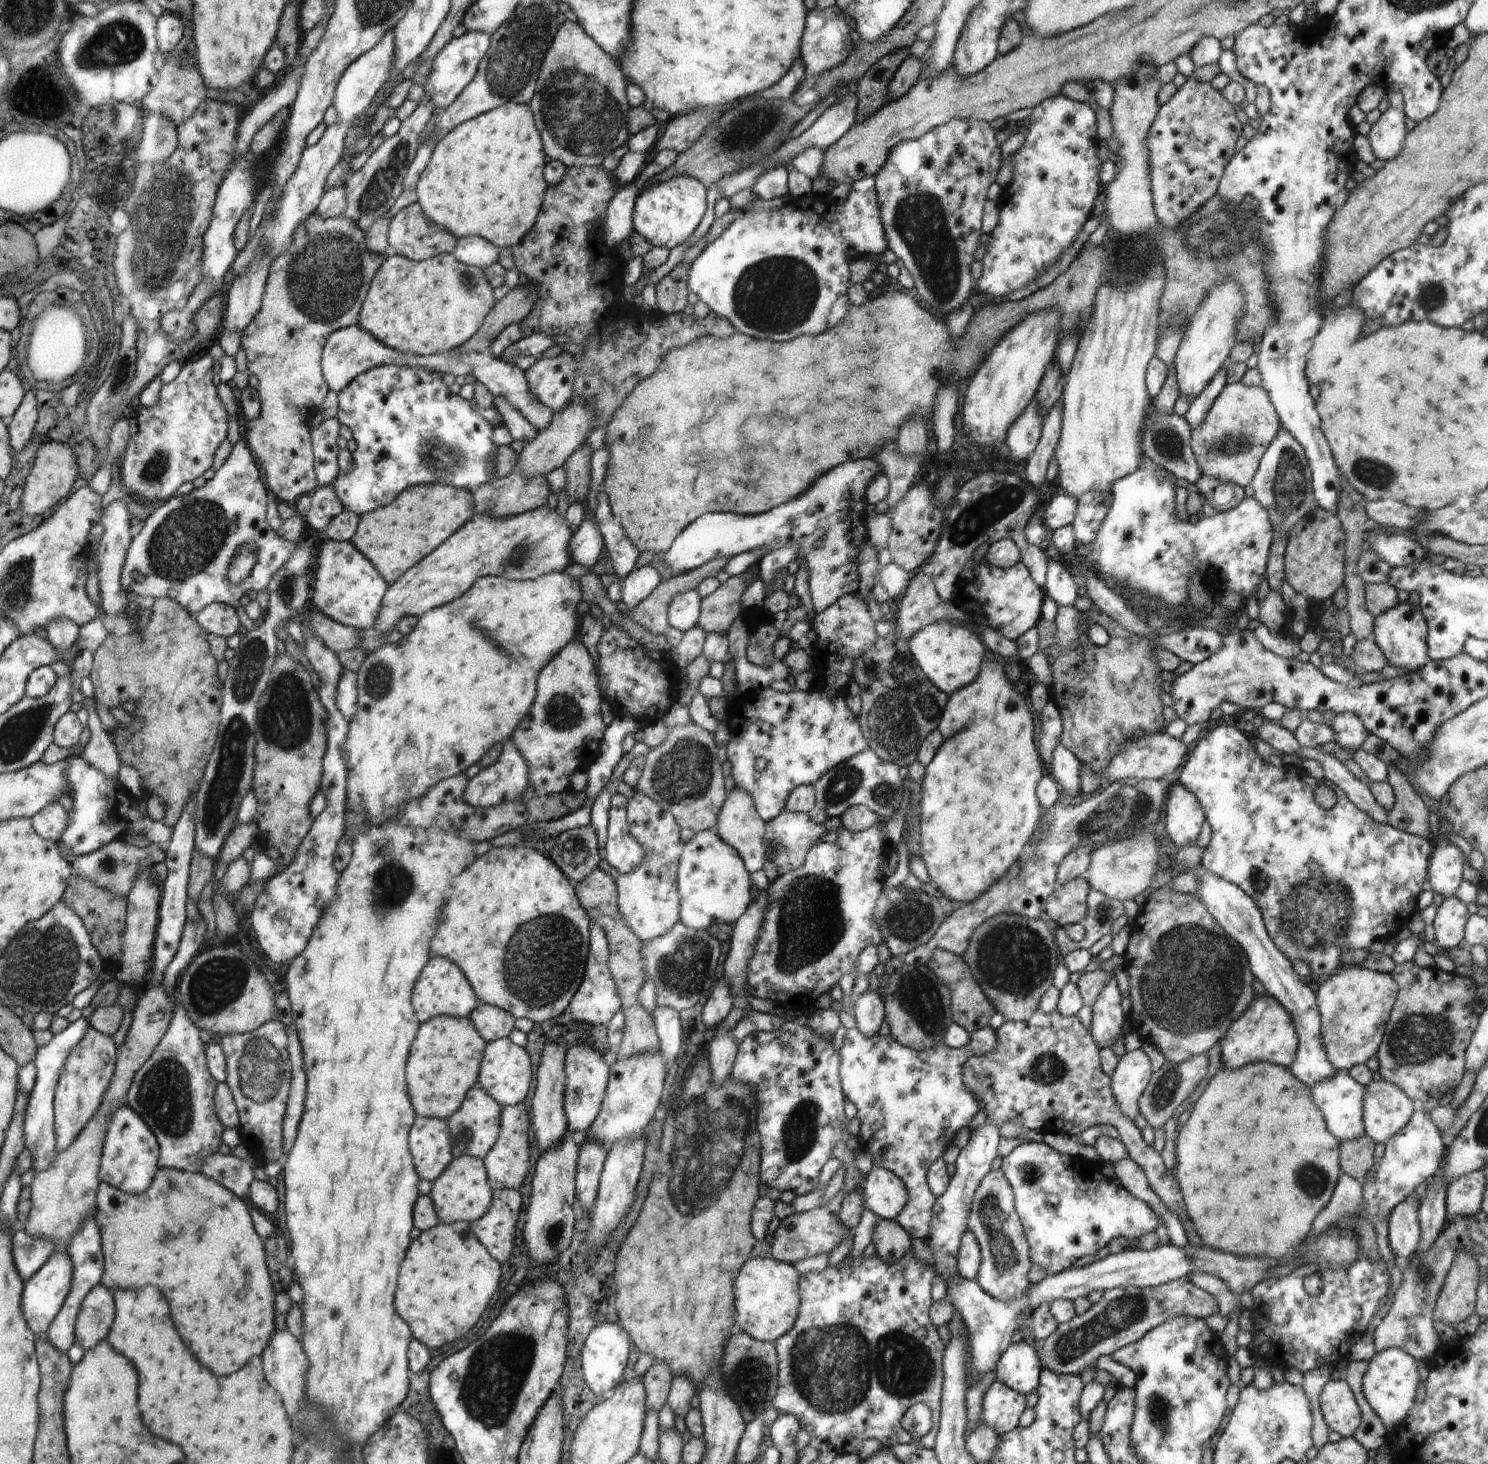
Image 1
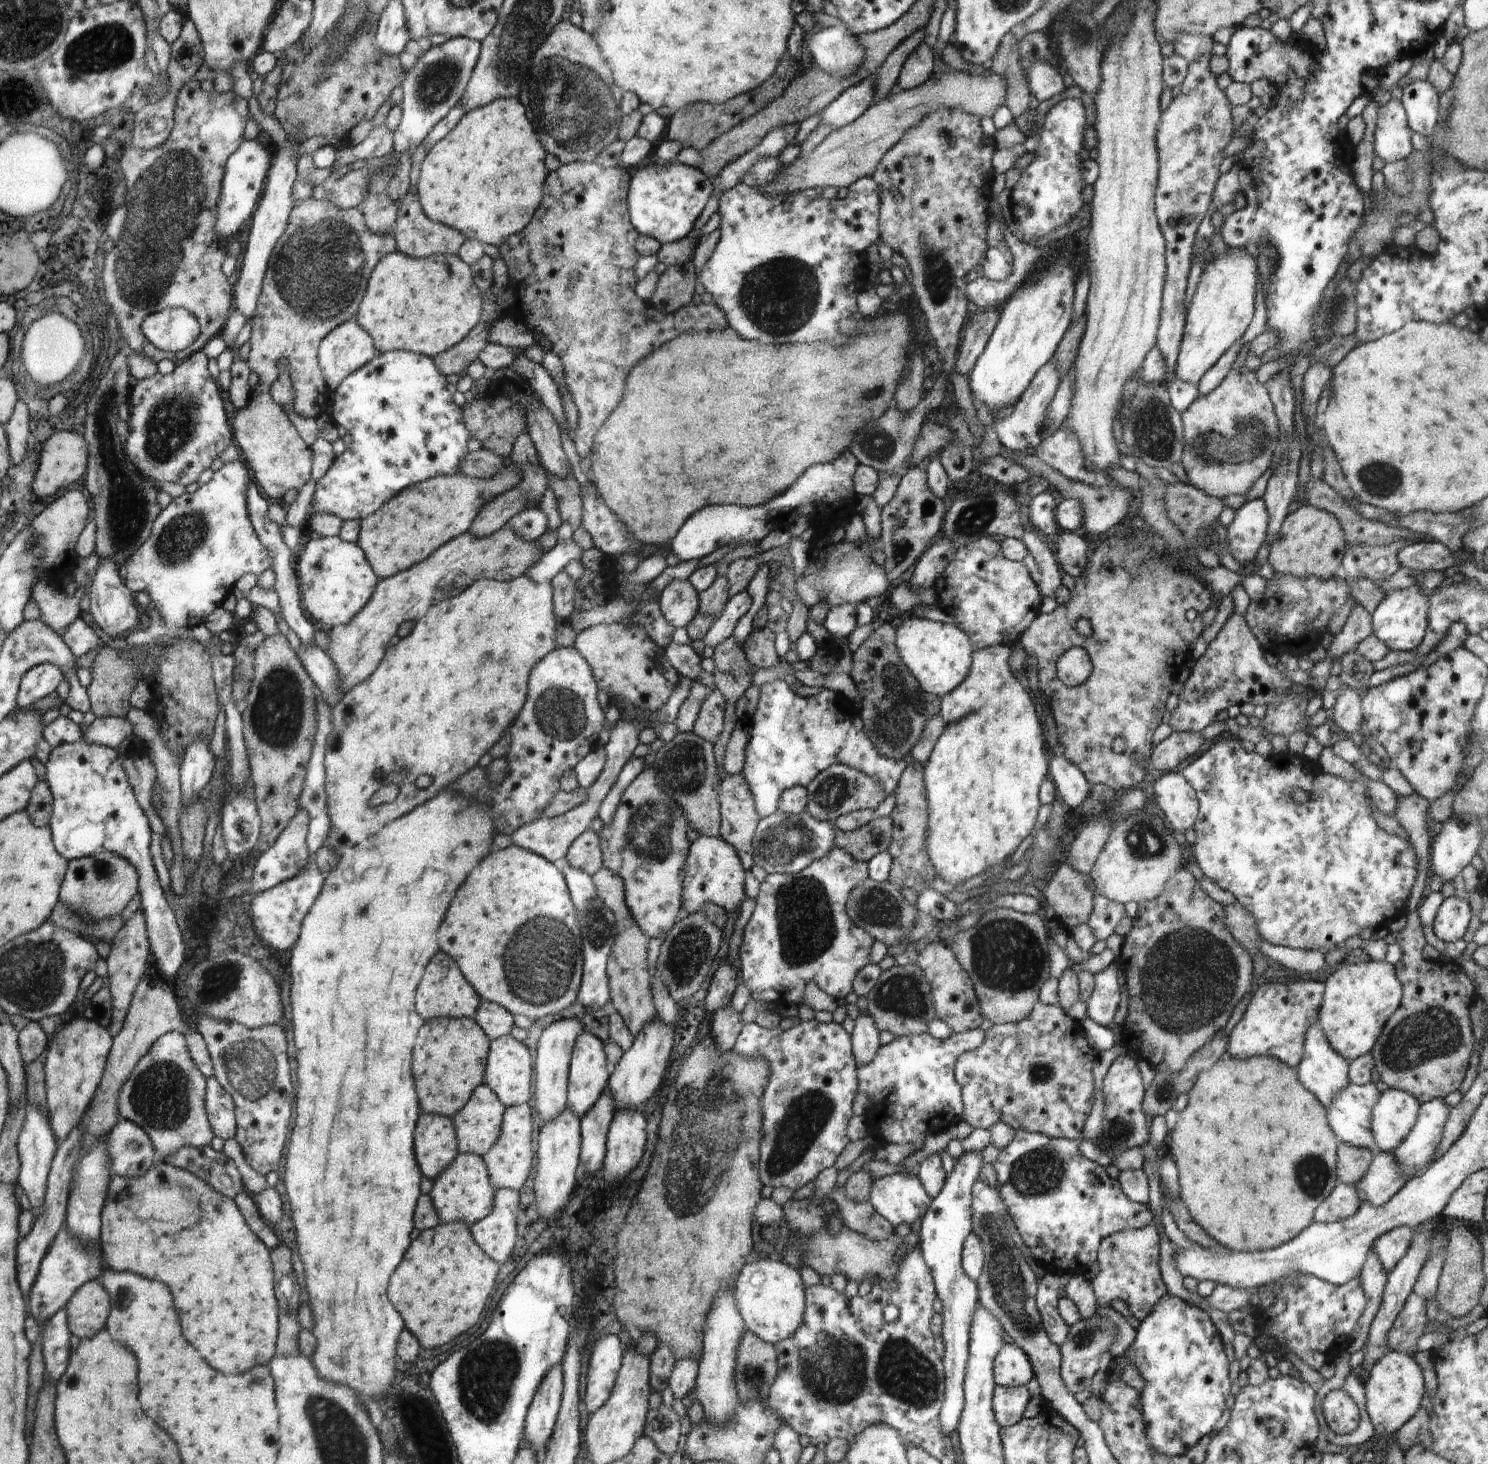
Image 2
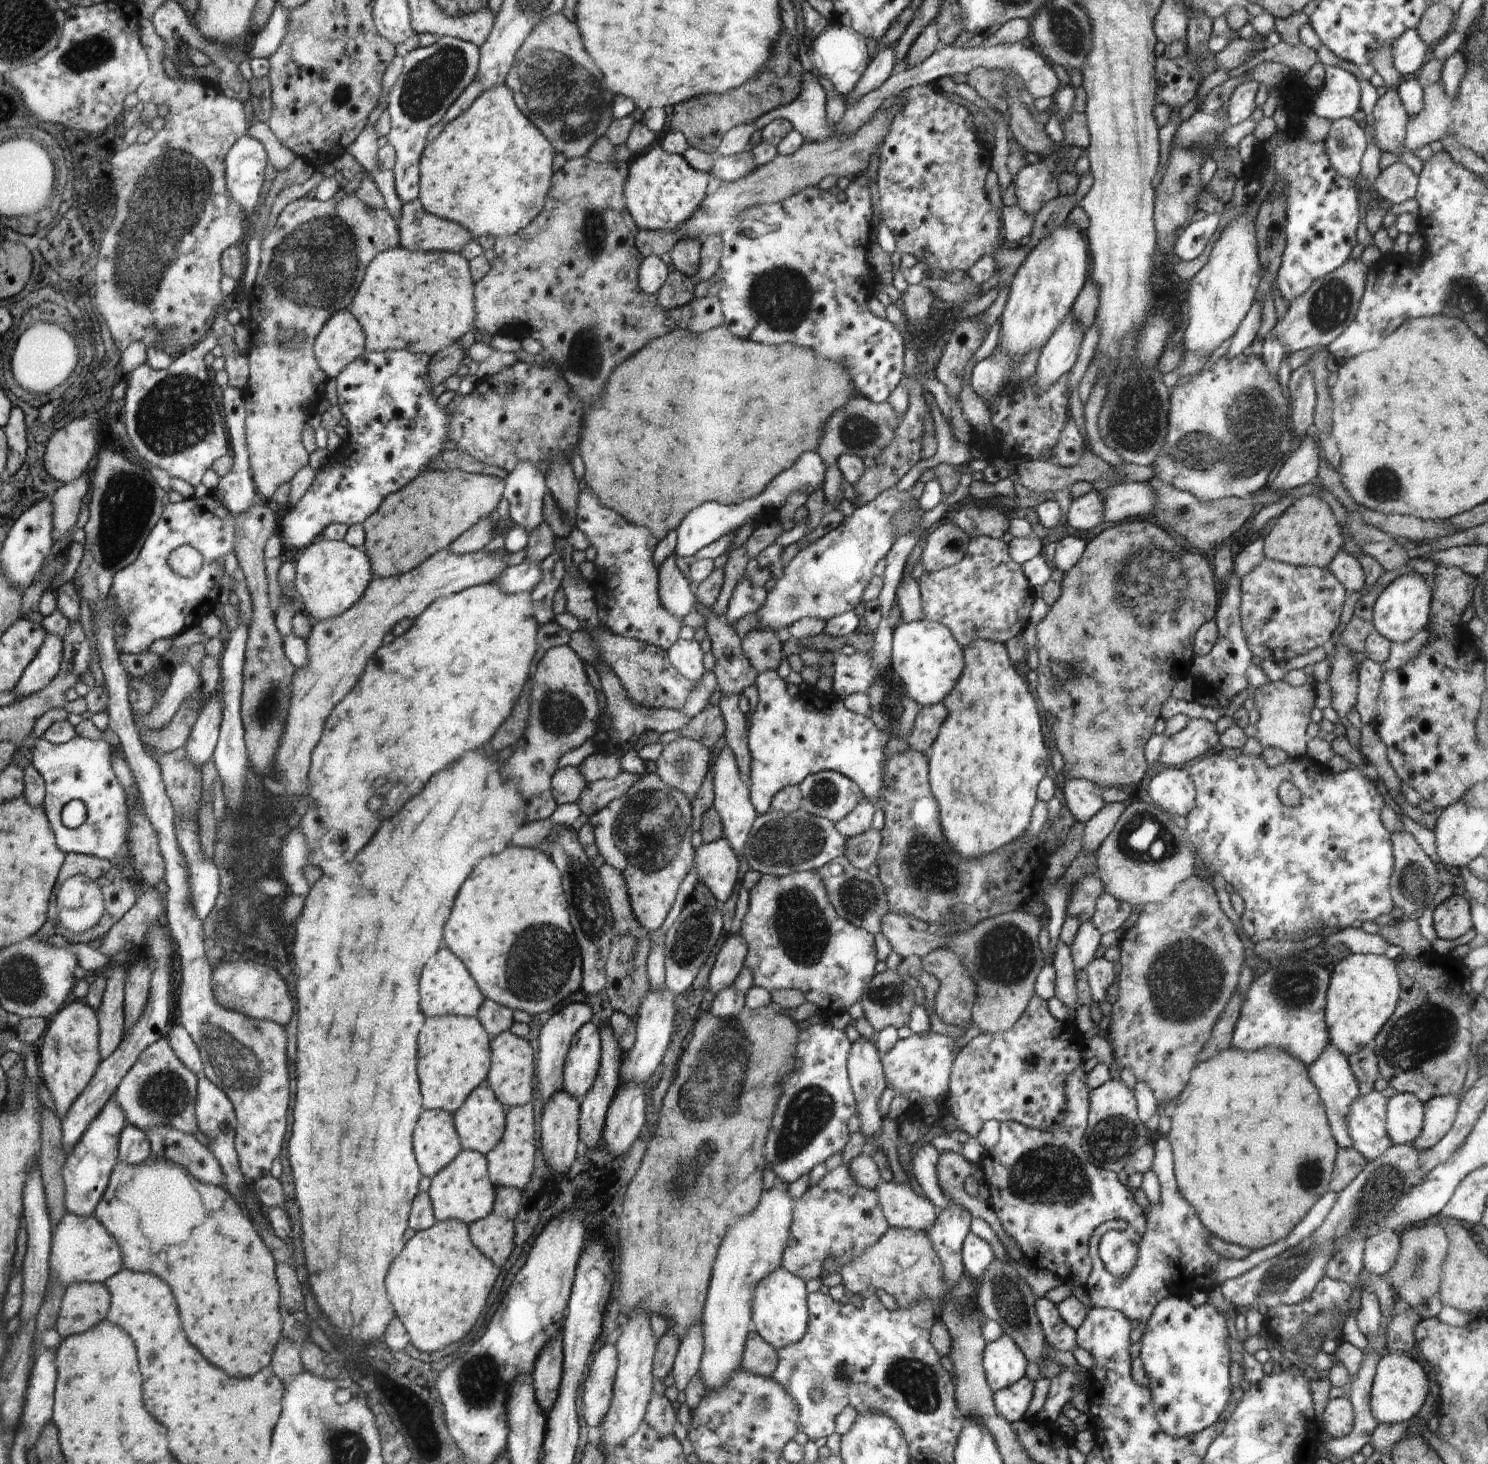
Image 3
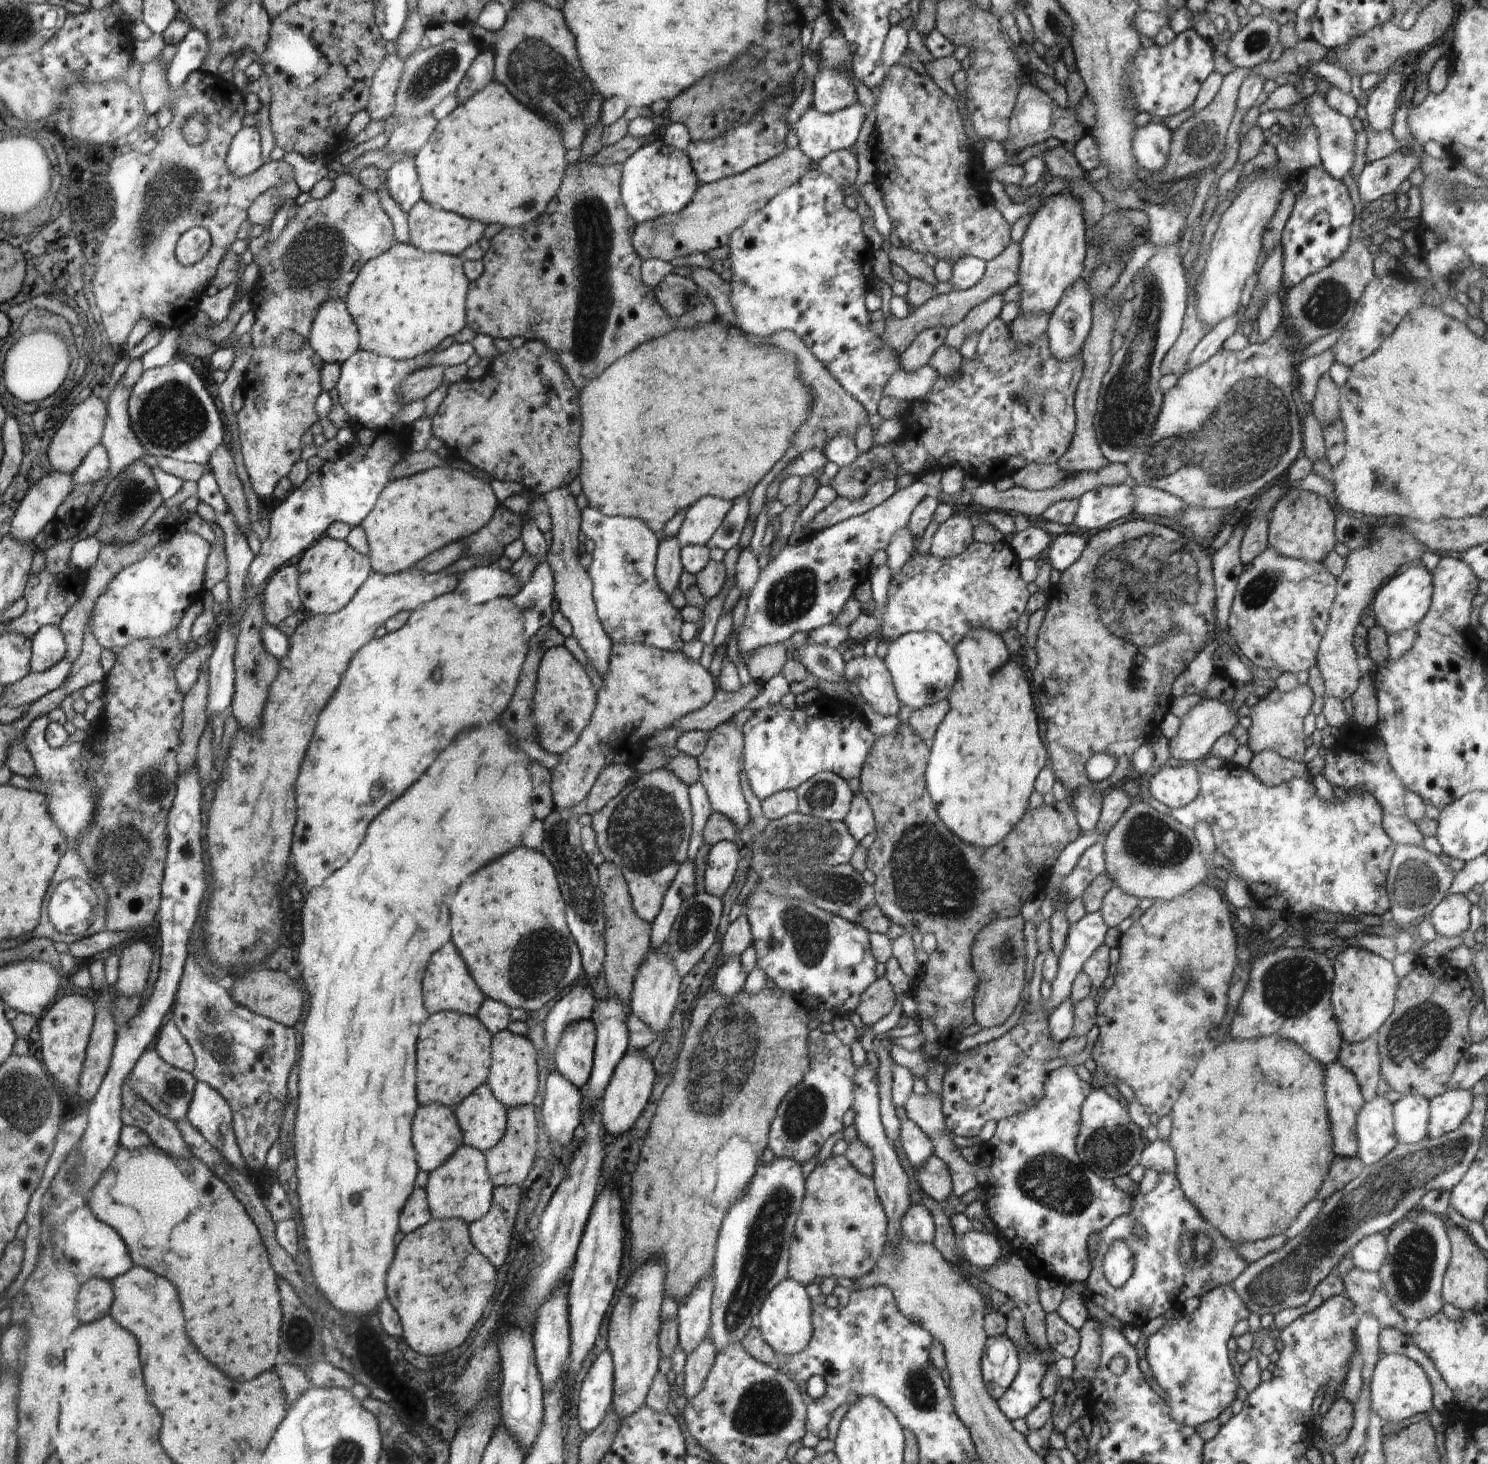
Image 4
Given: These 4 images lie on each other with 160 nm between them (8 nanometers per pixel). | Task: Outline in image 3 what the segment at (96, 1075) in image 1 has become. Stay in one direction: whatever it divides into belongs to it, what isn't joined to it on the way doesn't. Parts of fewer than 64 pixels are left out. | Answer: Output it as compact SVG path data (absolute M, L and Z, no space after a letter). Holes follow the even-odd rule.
M69 1002L40 1042L40 1075L53 1094L56 1112L64 1120L87 1091L105 1061L102 1056L102 1026L96 1009L84 1002Z

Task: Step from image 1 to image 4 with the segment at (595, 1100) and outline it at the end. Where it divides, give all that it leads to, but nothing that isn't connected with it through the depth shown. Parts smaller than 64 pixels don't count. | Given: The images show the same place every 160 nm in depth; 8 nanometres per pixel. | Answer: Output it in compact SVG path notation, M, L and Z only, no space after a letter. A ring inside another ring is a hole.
M578 1020L564 1032L564 1040L558 1044L555 1065L566 1080L586 1088L594 1071L595 1046L598 1042L598 1030L591 1020Z

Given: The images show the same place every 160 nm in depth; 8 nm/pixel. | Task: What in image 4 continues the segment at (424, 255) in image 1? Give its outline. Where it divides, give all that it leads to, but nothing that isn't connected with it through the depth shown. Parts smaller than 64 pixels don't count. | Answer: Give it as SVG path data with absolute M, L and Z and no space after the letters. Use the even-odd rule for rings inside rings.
M422 199L410 208L407 213L407 222L410 245L423 252L440 252L450 255L461 255L468 246L478 243L486 228L482 222L468 220L454 212L446 212Z

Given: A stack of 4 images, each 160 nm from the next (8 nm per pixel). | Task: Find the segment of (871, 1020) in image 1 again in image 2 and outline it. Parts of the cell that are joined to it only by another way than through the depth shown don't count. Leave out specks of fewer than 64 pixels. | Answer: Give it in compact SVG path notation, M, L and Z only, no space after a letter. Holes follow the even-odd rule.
M868 1012L859 1014L855 1019L854 1030L851 1034L851 1047L854 1049L856 1064L861 1067L872 1062L881 1047L879 1029Z

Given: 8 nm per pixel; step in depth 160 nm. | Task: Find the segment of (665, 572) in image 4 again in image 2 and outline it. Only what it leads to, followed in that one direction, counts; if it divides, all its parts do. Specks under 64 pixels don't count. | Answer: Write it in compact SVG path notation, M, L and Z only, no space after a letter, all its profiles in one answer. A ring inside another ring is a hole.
M689 579L671 580L659 599L663 615L676 629L687 627L699 613L699 591Z

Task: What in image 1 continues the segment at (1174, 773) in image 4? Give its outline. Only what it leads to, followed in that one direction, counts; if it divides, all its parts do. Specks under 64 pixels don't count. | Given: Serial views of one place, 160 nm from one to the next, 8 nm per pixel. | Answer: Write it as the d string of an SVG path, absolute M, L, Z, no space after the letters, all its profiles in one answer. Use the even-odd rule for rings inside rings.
M1182 783L1169 786L1164 829L1179 849L1196 844L1205 814L1198 799Z

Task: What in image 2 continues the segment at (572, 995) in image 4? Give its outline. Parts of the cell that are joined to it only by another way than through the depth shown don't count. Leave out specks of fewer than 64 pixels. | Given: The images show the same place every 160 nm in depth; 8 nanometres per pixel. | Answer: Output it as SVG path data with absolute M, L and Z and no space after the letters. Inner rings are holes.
M565 1018L555 1021L543 1030L537 1042L535 1060L535 1095L534 1104L541 1124L555 1119L567 1106L568 1073L571 1054L577 1036L584 1030L578 1018Z

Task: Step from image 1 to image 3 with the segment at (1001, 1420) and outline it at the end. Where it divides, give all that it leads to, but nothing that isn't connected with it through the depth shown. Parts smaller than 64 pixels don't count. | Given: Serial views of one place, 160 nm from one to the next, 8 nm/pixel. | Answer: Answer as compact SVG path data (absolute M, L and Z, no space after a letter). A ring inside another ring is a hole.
M1024 1376L1018 1383L1012 1384L1012 1387L995 1391L996 1412L1011 1423L1024 1419L1032 1401L1034 1386L1035 1384Z

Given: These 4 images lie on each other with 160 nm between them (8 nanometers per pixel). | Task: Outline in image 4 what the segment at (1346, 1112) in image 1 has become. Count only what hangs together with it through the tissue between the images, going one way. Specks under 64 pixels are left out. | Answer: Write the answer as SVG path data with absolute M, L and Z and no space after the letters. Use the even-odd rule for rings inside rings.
M1382 1096L1364 1102L1356 1116L1358 1157L1363 1167L1375 1164L1397 1146L1392 1103Z

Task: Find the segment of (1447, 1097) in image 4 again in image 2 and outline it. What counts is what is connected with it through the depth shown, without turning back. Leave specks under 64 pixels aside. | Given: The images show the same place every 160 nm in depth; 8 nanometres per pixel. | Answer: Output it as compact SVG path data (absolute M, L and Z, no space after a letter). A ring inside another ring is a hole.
M1432 1099L1419 1106L1416 1124L1393 1150L1396 1159L1412 1177L1424 1172L1432 1162L1451 1107L1444 1099Z

